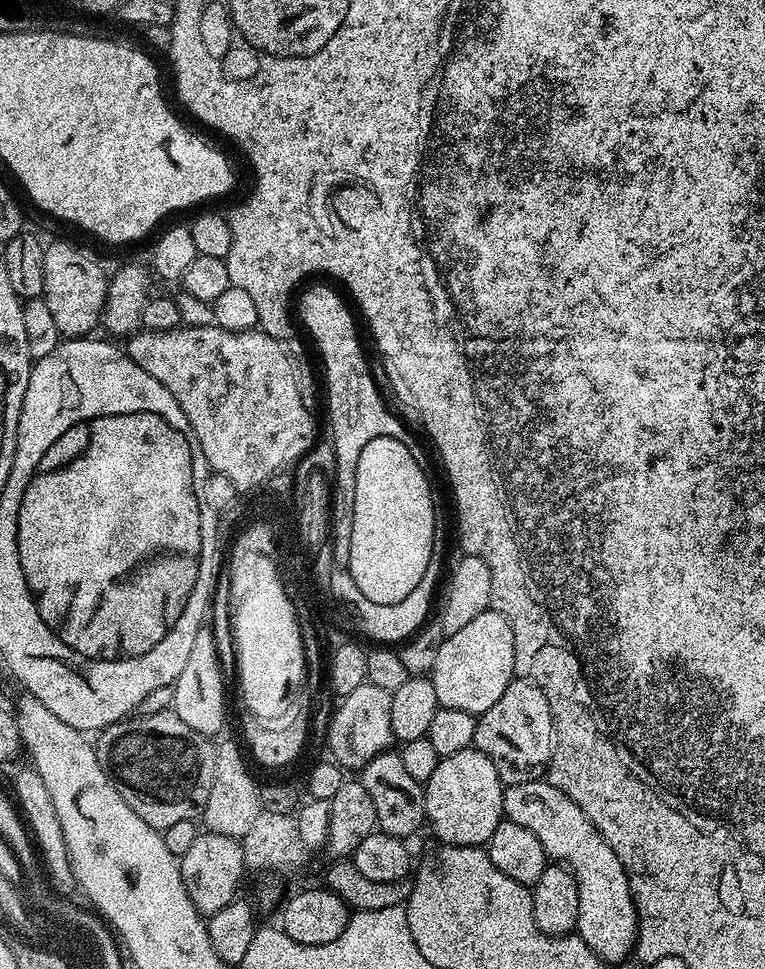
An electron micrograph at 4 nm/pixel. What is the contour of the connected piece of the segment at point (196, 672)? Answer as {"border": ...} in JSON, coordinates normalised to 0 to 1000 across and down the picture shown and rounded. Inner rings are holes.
{"border":[[[268,642],[254,658],[243,691],[233,696],[227,707],[224,734],[259,757],[273,762],[289,759],[286,755],[293,751],[293,698],[288,695],[288,677],[282,674],[282,656],[277,653],[276,643]]]}

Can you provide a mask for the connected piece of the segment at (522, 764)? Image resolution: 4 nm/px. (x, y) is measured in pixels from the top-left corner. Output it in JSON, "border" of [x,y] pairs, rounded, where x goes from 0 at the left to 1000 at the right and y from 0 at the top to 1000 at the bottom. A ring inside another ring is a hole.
{"border":[[[671,700],[656,720],[651,720],[641,733],[627,736],[620,768],[641,786],[646,786],[646,795],[651,795],[660,811],[707,804],[722,785],[724,771],[722,734],[714,716],[693,702]]]}

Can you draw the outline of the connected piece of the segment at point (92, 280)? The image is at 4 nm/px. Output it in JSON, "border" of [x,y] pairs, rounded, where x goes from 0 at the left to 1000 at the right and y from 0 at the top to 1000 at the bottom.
{"border":[[[73,248],[58,257],[60,270],[60,295],[56,309],[65,316],[65,324],[75,334],[80,348],[110,349],[132,333],[136,313],[141,302],[142,286],[136,277],[120,264],[114,264],[99,252],[89,248]]]}

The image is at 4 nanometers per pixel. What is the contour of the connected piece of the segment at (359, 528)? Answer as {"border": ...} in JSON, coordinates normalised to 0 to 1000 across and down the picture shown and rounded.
{"border":[[[489,452],[489,456],[473,463],[473,469],[468,473],[468,485],[465,486],[465,496],[463,497],[463,548],[458,551],[458,574],[460,583],[456,584],[455,590],[465,590],[463,601],[468,609],[473,611],[486,621],[494,619],[523,619],[544,599],[549,599],[549,590],[554,590],[554,582],[559,582],[559,561],[565,561],[565,520],[559,516],[567,510],[567,504],[559,501],[559,491],[554,488],[556,484],[552,479],[539,479],[539,471],[523,462],[523,458],[512,458],[511,452]]]}

